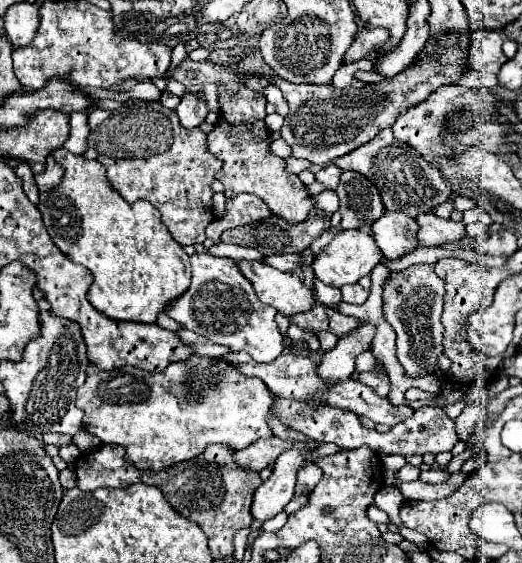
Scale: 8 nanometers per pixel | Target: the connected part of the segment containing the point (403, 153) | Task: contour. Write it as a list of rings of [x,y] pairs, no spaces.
[[[384,128],[370,140],[370,144],[362,144],[362,148],[356,148],[348,156],[340,156],[334,160],[334,164],[342,170],[356,170],[364,174],[382,194],[382,202],[388,210],[404,212],[412,218],[416,218],[420,212],[428,212],[436,208],[438,204],[446,202],[446,198],[452,194],[450,182],[442,178],[442,172],[430,164],[406,142],[394,138],[390,128]]]

